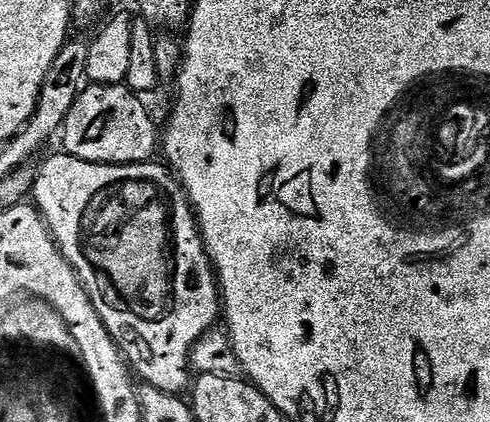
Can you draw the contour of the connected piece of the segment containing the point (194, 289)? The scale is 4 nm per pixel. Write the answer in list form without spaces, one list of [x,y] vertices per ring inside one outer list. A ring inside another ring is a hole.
[[[66,154],[51,156],[35,172],[35,187],[33,189],[33,204],[38,209],[52,239],[55,240],[59,253],[67,260],[67,264],[75,272],[79,279],[79,285],[85,290],[93,310],[99,313],[99,318],[108,330],[112,339],[118,342],[118,349],[124,357],[132,356],[135,360],[143,360],[147,356],[147,364],[139,368],[139,380],[142,383],[153,386],[162,392],[183,394],[189,388],[189,357],[191,349],[197,341],[206,336],[216,327],[221,316],[221,297],[219,285],[215,279],[215,269],[211,266],[211,260],[207,257],[207,251],[203,248],[203,237],[199,235],[199,225],[195,213],[187,202],[186,195],[179,182],[172,176],[162,163],[144,162],[141,164],[90,164],[84,160],[78,160]],[[121,303],[127,307],[127,312],[105,312],[103,308],[115,308]]]

